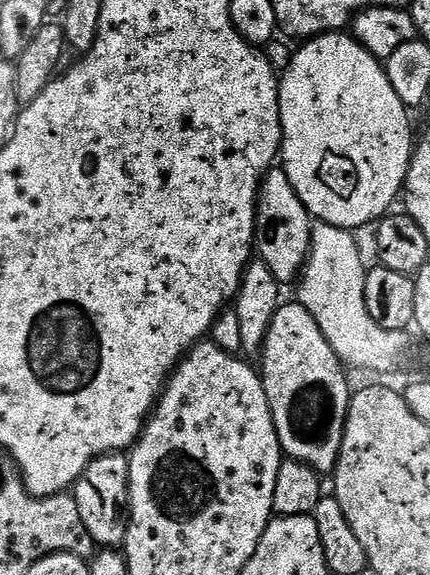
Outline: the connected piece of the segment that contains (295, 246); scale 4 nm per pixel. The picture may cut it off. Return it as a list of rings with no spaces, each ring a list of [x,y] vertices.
[[[272,169],[263,176],[259,198],[255,205],[255,246],[257,257],[269,265],[273,277],[281,285],[294,284],[302,276],[307,259],[311,256],[311,229],[313,220],[305,209],[293,181],[281,169]]]

